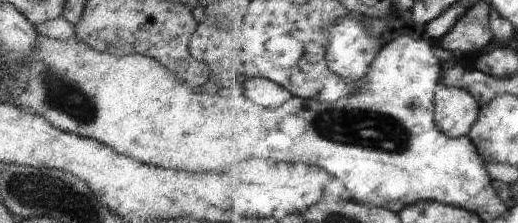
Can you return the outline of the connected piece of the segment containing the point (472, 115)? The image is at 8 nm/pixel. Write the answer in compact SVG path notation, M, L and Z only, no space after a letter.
M440 83L436 89L436 122L450 138L469 136L479 121L482 106L478 98L462 88Z

